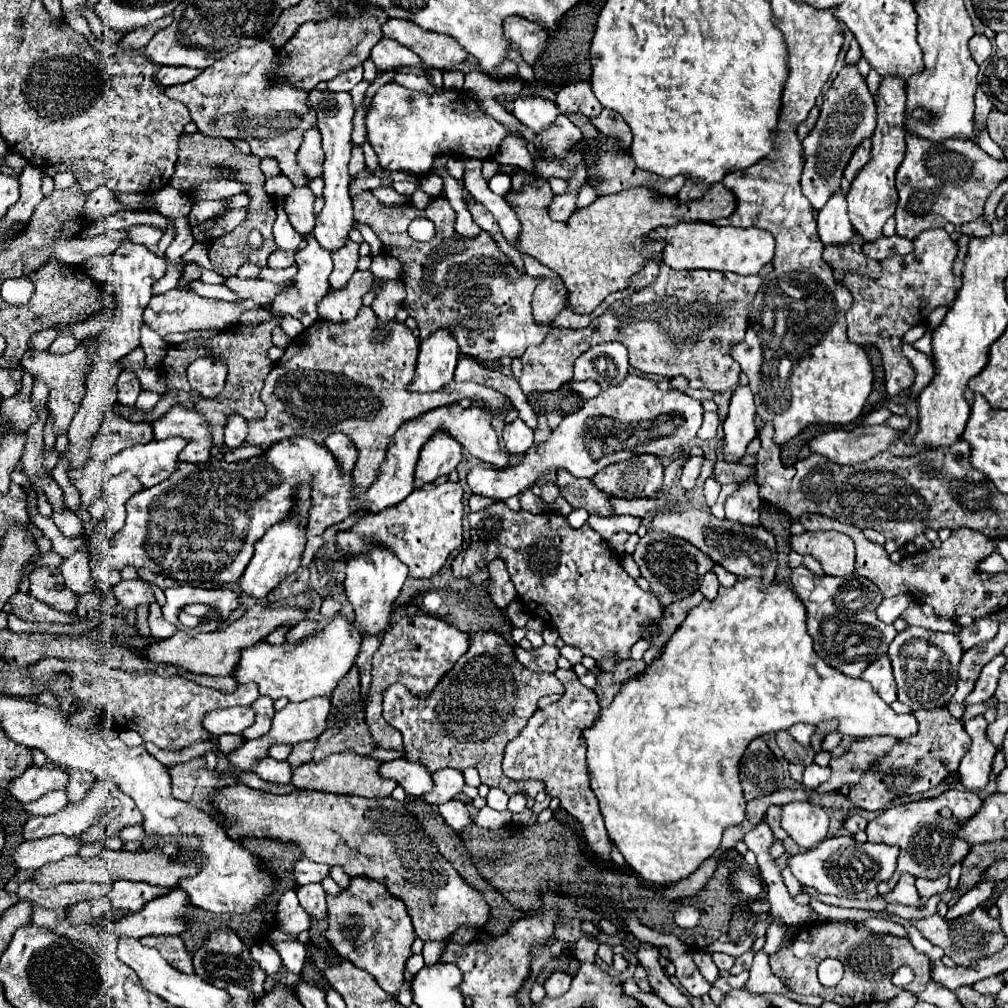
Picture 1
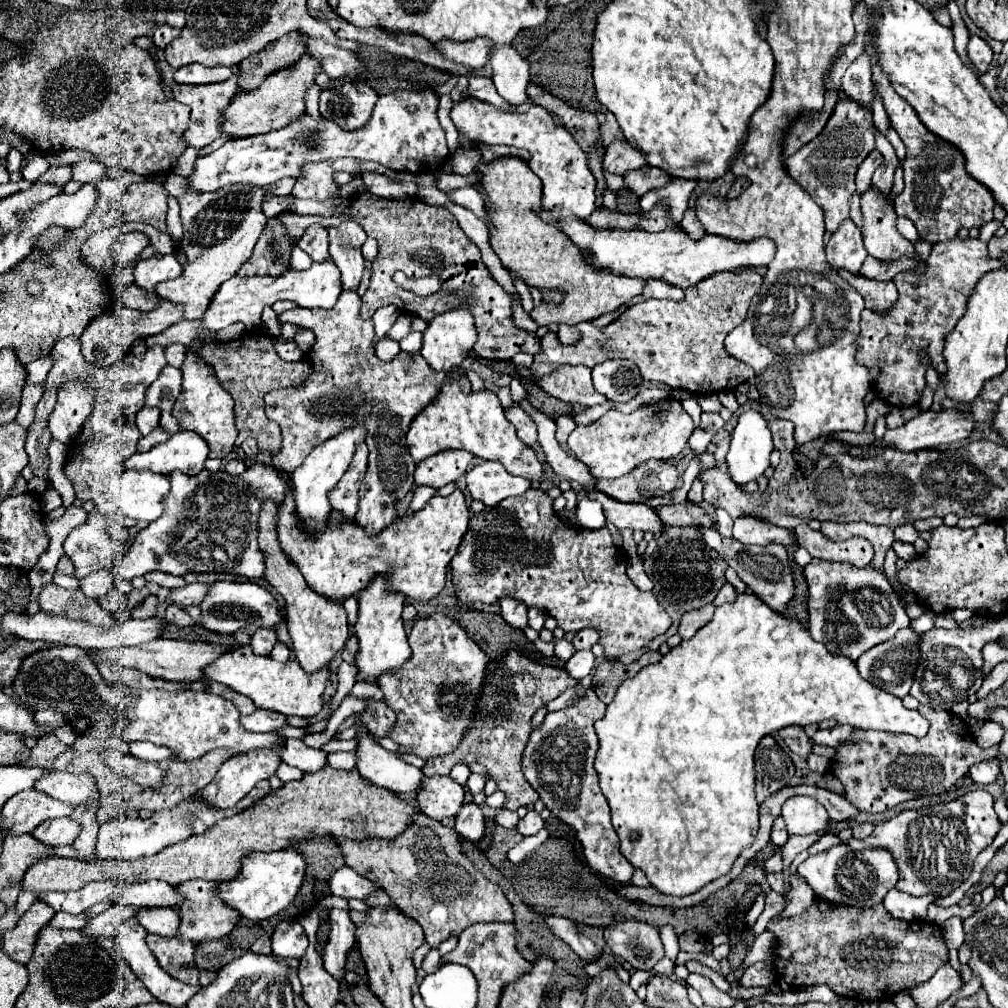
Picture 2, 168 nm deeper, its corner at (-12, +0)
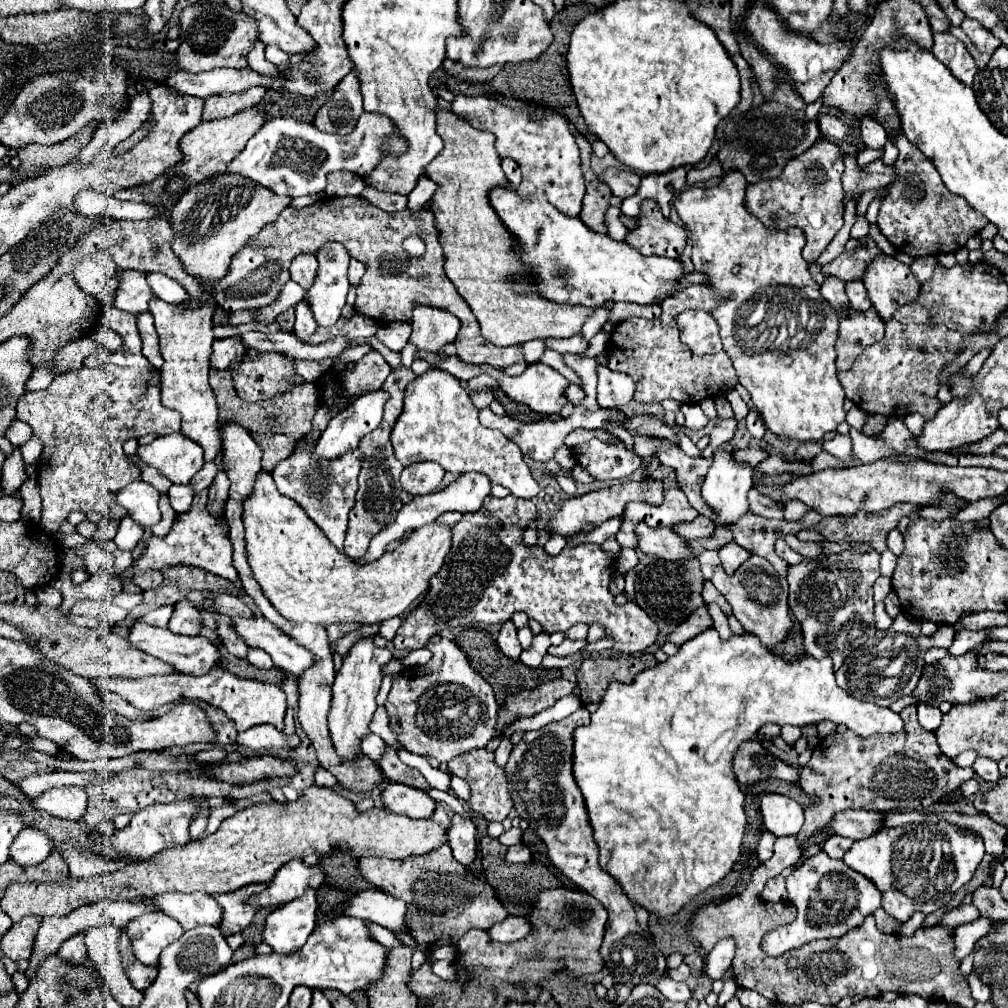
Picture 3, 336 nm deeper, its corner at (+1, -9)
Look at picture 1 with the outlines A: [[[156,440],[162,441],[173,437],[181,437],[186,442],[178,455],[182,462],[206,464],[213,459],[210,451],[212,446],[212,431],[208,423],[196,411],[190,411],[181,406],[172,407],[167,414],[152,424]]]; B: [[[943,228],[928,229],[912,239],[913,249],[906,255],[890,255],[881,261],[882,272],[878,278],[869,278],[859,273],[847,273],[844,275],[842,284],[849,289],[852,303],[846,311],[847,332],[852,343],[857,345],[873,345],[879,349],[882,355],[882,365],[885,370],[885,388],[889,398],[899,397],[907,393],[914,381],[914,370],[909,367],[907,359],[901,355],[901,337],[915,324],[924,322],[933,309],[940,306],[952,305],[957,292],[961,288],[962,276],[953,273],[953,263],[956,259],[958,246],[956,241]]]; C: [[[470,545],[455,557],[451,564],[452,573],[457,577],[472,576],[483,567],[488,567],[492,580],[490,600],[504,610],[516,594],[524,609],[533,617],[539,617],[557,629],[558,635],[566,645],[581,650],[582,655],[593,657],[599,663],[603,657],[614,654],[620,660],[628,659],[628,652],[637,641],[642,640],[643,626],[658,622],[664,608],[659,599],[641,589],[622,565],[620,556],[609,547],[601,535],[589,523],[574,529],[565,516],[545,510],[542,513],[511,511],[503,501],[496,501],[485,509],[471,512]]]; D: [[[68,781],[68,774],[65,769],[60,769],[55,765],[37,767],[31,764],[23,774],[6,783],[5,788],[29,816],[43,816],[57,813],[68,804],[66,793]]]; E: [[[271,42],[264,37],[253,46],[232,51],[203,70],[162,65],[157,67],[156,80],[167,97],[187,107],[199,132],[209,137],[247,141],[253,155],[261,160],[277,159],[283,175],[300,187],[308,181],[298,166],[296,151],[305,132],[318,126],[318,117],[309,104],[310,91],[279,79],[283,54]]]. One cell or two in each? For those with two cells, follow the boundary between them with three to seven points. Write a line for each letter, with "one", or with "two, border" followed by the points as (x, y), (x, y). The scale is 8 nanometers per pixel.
A: one
B: one
C: two, border (485, 565), (498, 555), (504, 561), (516, 593)
D: two, border (65, 790), (60, 788), (48, 790), (35, 801), (20, 804)
E: two, border (201, 70), (186, 82), (173, 84), (163, 89)

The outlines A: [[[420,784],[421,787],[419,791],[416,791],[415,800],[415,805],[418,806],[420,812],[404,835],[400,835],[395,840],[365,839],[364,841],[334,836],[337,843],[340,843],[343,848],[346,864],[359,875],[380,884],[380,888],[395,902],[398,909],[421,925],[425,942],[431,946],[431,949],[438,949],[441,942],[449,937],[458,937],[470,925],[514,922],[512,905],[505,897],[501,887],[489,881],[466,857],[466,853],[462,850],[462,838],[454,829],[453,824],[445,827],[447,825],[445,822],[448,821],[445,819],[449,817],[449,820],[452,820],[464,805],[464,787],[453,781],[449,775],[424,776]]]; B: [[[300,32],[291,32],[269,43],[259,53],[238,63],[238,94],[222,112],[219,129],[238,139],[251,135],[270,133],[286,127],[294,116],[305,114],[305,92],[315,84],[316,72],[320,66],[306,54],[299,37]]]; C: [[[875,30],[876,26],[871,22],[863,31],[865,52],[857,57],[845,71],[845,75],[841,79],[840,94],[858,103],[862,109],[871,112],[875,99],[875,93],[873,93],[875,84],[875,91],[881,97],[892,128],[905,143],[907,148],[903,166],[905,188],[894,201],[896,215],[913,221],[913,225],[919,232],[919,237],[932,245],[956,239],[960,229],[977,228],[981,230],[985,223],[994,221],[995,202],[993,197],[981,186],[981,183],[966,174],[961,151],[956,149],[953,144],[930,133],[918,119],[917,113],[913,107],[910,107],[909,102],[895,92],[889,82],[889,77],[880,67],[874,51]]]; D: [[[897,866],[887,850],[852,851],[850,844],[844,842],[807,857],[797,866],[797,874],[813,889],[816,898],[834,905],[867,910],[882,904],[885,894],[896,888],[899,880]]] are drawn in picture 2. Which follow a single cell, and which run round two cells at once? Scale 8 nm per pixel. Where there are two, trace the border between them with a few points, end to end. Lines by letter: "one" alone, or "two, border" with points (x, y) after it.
A: two, border (420, 812), (432, 818), (444, 823)
B: two, border (306, 54), (287, 69), (271, 73), (255, 89), (238, 94)
C: two, border (864, 54), (868, 57), (870, 79), (874, 83)
D: one

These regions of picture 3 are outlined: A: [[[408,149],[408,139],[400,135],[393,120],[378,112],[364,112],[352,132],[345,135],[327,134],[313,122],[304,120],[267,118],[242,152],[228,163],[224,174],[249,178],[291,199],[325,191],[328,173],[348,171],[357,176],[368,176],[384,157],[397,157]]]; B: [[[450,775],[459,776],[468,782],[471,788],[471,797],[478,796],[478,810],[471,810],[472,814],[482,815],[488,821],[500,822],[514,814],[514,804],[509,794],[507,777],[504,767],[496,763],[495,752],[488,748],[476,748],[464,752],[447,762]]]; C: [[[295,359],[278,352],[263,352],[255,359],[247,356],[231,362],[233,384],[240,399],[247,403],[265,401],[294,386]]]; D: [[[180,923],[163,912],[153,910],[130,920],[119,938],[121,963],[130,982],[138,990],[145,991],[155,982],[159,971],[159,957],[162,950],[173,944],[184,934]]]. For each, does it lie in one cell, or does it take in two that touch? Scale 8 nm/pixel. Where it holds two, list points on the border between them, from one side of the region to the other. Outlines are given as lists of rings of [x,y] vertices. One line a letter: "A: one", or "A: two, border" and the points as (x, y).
A: one
B: one
C: one
D: two, border (124, 930), (131, 945), (132, 954), (142, 963), (150, 966), (158, 965)

